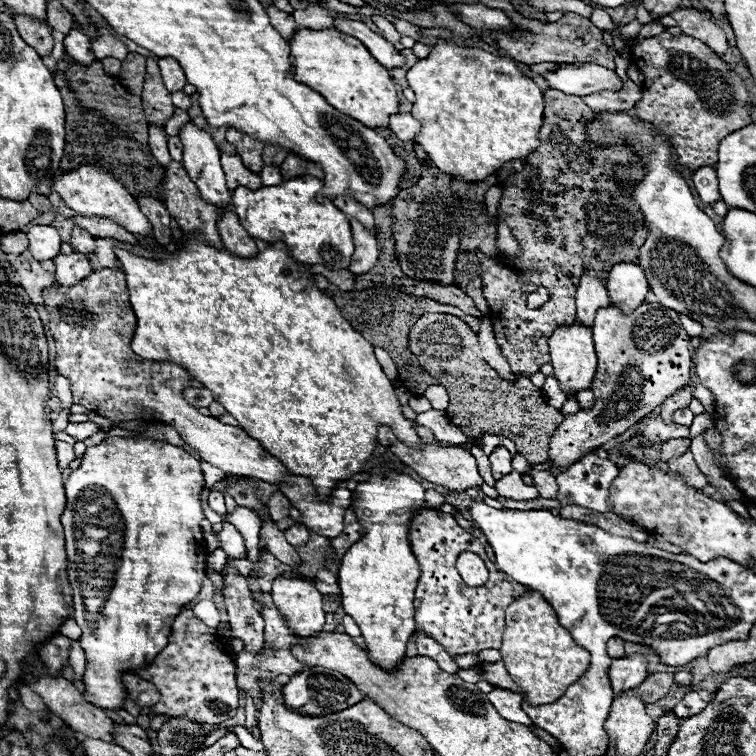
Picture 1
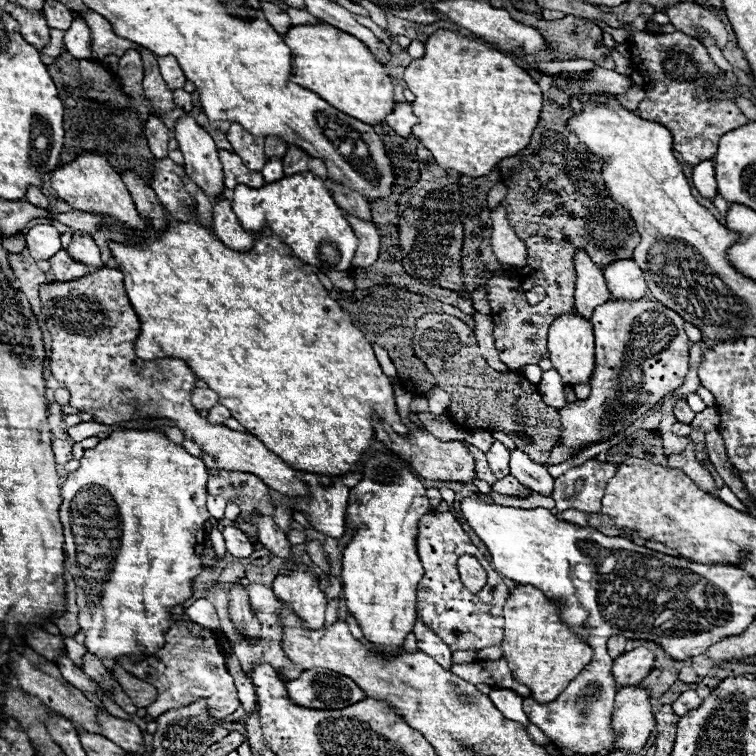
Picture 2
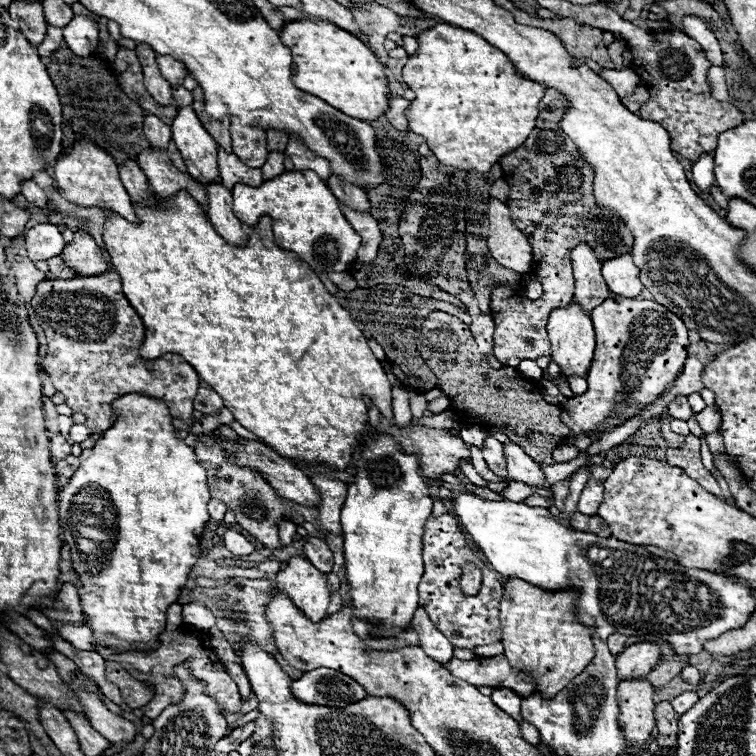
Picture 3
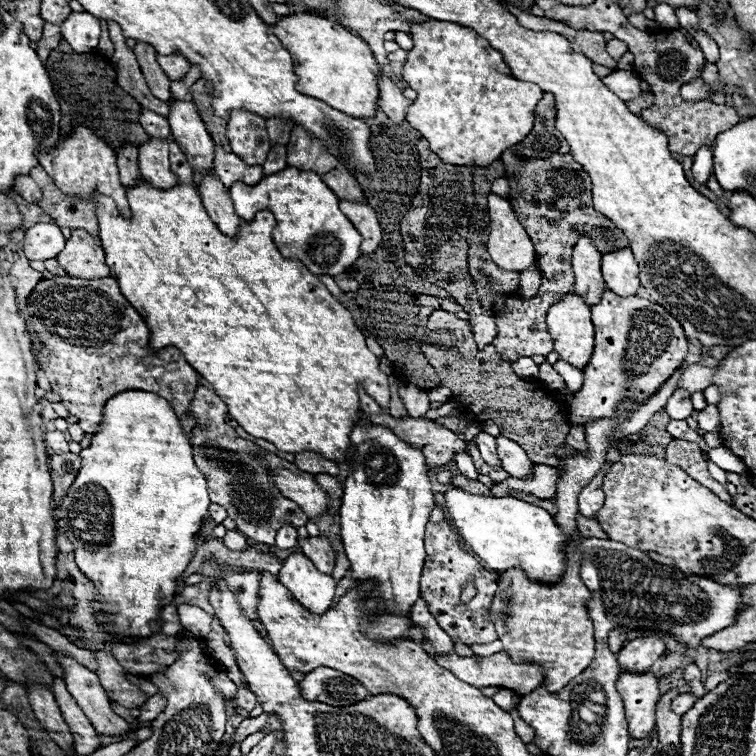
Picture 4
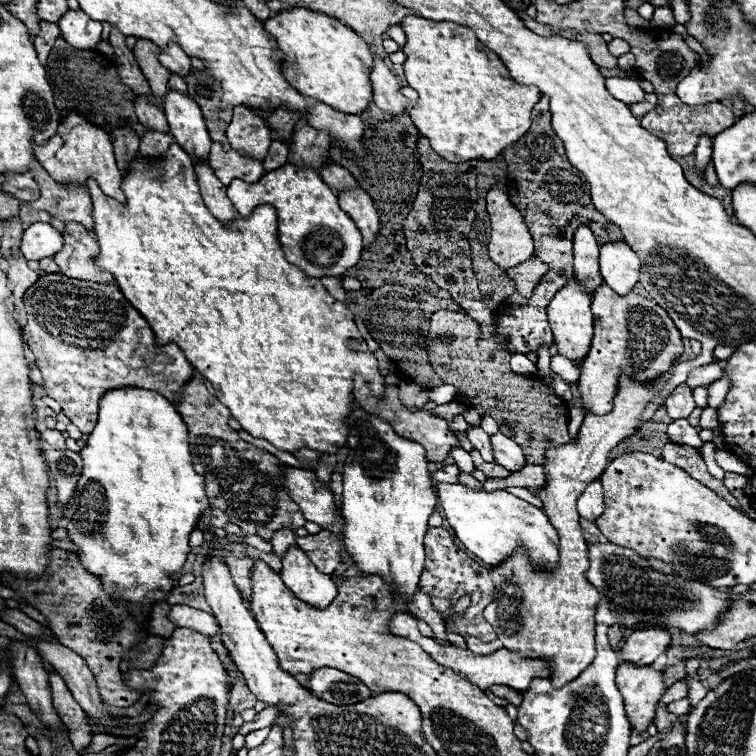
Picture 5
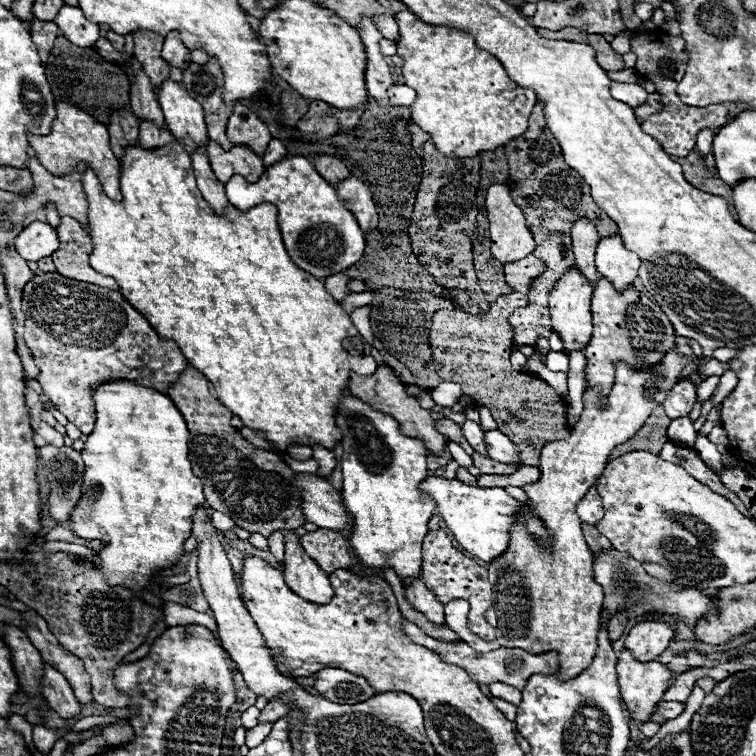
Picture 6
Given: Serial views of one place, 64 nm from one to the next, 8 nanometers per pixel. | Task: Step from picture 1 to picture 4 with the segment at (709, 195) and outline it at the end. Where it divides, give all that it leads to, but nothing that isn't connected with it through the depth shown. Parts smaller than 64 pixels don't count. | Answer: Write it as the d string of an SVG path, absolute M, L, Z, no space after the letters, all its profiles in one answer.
M702 146L696 156L694 156L694 164L692 164L692 174L696 178L696 182L706 184L710 174L712 174L714 162L712 162L712 150L708 146Z

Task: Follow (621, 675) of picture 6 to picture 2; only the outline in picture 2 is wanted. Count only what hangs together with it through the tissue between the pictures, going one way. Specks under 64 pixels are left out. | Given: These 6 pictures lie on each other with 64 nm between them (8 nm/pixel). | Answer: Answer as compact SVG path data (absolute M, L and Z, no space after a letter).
M624 686L614 698L612 730L616 734L616 750L640 752L654 730L650 712L650 696L638 686Z

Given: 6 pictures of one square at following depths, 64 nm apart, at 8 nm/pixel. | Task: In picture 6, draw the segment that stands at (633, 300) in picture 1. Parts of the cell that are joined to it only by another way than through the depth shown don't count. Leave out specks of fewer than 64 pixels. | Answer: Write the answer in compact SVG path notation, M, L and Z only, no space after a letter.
M610 236L598 242L596 266L598 272L612 282L618 292L622 292L638 278L640 258L624 246L620 236Z

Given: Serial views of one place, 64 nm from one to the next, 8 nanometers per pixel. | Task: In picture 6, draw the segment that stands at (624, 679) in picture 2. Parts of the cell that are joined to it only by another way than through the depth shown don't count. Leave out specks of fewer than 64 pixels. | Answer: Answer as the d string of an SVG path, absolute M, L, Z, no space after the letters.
M658 620L640 622L628 632L624 648L630 650L630 654L636 660L650 662L656 660L668 648L672 638L674 630L668 622L658 622Z

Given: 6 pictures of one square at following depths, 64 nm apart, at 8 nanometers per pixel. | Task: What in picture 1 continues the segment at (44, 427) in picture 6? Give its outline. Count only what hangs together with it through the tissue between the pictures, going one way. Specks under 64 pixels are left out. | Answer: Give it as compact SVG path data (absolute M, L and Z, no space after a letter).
M58 440L58 442L56 442L56 450L58 450L58 466L60 466L62 470L66 470L68 464L76 458L76 456L74 456L74 446Z

